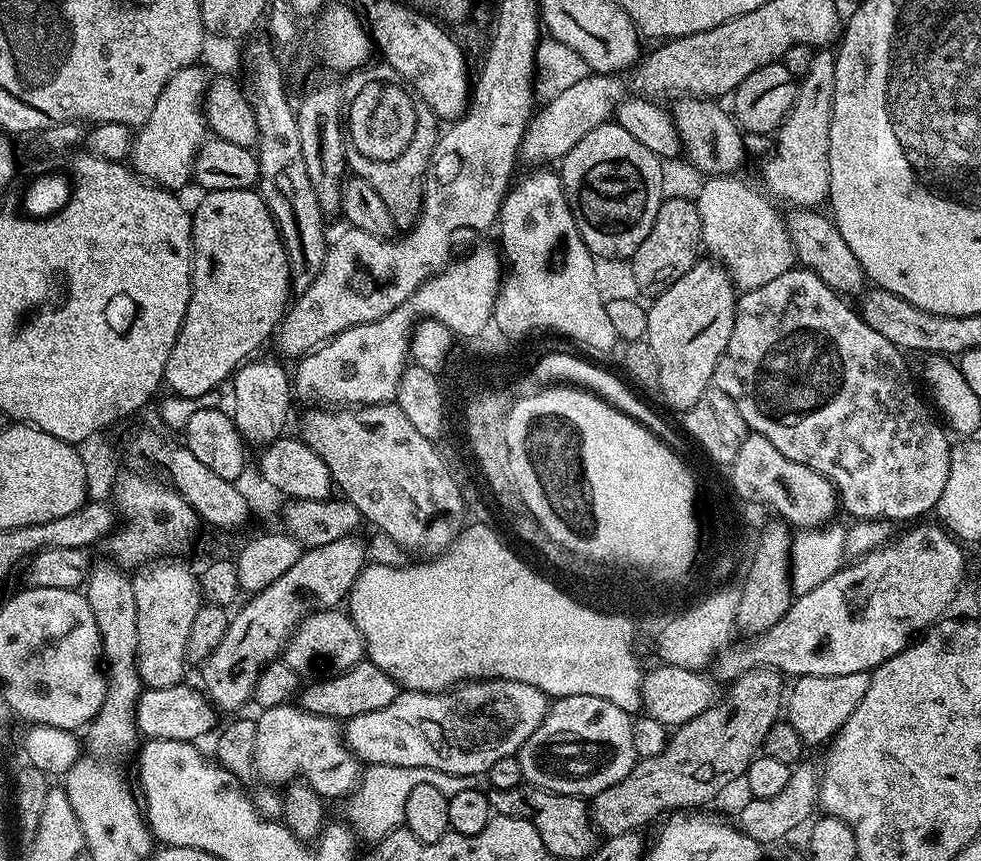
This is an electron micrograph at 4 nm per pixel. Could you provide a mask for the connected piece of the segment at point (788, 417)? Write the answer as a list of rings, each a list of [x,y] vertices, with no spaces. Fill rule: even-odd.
[[[794,266],[786,274],[778,274],[778,278],[774,278],[774,282],[766,282],[766,286],[747,289],[737,299],[734,330],[730,330],[730,342],[726,342],[726,350],[712,375],[712,384],[733,399],[738,413],[742,414],[742,418],[755,435],[770,438],[772,445],[782,454],[786,454],[788,460],[798,462],[802,466],[810,466],[810,470],[825,476],[832,483],[839,507],[843,511],[845,508],[852,518],[857,521],[916,522],[927,517],[924,515],[935,509],[936,503],[942,497],[942,490],[945,489],[947,474],[950,472],[949,433],[938,419],[937,413],[930,407],[929,401],[924,401],[916,393],[916,384],[908,373],[907,362],[904,361],[905,353],[886,338],[882,338],[882,334],[878,334],[878,330],[869,326],[863,315],[857,309],[855,312],[844,300],[847,299],[841,293],[826,286],[826,282],[818,278],[818,274],[803,266]]]

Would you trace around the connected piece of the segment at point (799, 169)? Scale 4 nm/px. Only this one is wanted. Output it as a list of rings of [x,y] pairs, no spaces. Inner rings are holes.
[[[820,50],[810,62],[810,70],[799,81],[796,100],[775,133],[776,145],[764,160],[764,180],[780,200],[789,200],[800,210],[816,210],[830,190],[830,122],[834,102],[836,57]]]

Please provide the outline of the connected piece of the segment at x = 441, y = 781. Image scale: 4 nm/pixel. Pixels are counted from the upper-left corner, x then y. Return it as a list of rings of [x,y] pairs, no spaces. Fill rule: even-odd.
[[[389,764],[369,765],[361,775],[361,782],[344,801],[345,821],[357,835],[376,844],[401,827],[405,818],[406,801],[415,787],[431,785],[437,787],[446,797],[454,797],[463,790],[479,787],[479,777],[474,775],[452,775],[445,771],[430,770],[429,767],[398,767]]]

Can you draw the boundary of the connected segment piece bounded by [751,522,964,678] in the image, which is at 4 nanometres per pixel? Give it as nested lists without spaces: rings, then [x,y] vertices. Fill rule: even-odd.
[[[916,522],[905,527],[908,529],[901,536],[893,535],[879,548],[845,563],[809,593],[795,597],[786,614],[753,639],[756,641],[752,644],[751,663],[762,668],[774,668],[791,678],[871,673],[882,666],[882,662],[894,658],[894,654],[913,643],[914,638],[939,624],[949,615],[948,607],[964,580],[964,552],[960,549],[961,541],[946,527],[936,522],[924,523],[928,522]]]

